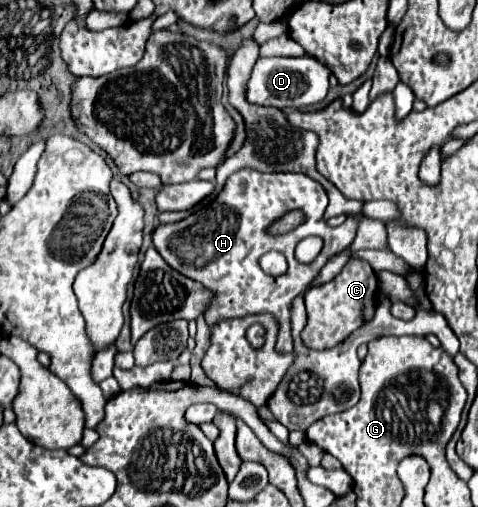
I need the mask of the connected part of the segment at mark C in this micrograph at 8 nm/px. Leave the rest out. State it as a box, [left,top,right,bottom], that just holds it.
[300,257,380,349]

